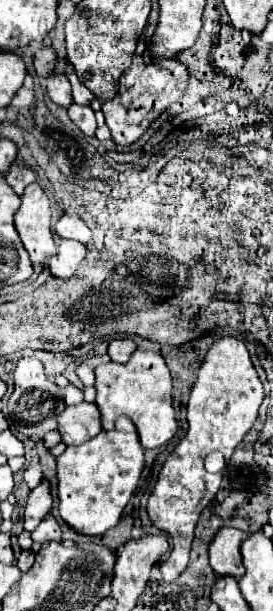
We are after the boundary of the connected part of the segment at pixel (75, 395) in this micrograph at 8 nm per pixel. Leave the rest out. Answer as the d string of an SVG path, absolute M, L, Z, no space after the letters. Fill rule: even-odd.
M69 384L69 386L63 390L63 400L65 400L65 404L77 404L77 402L83 400L83 392L81 392L79 388L75 388L75 386Z

